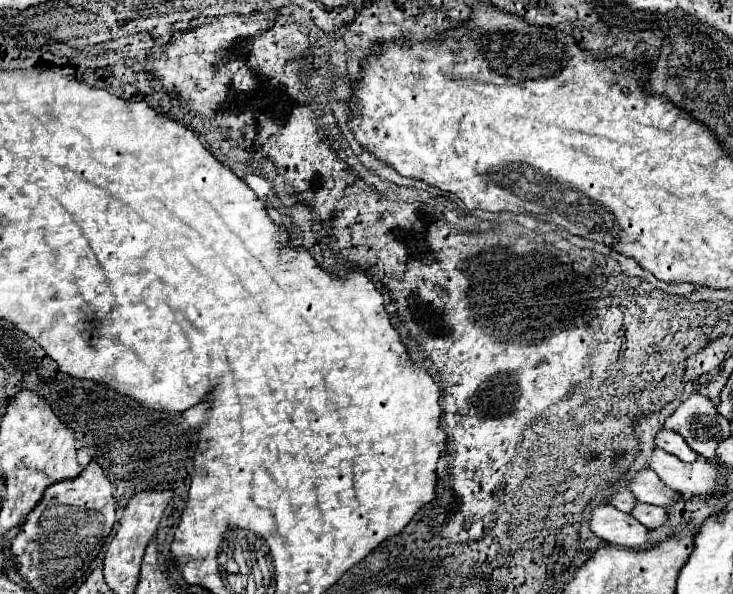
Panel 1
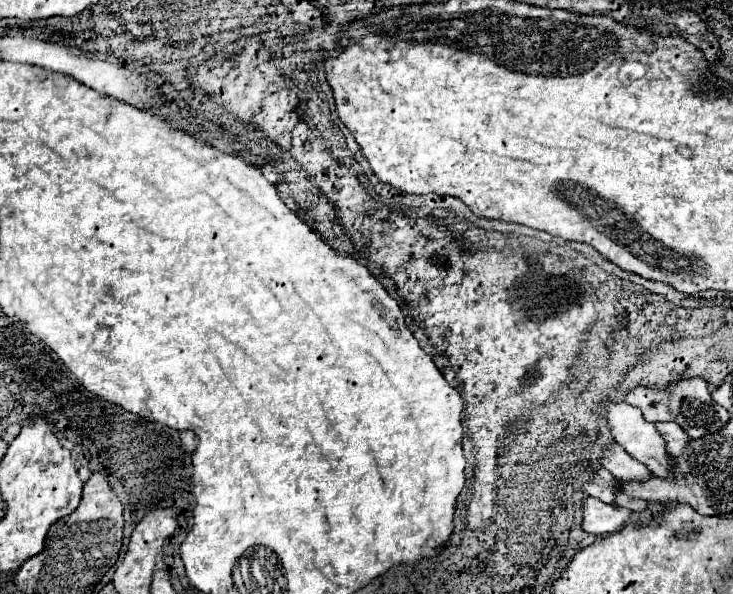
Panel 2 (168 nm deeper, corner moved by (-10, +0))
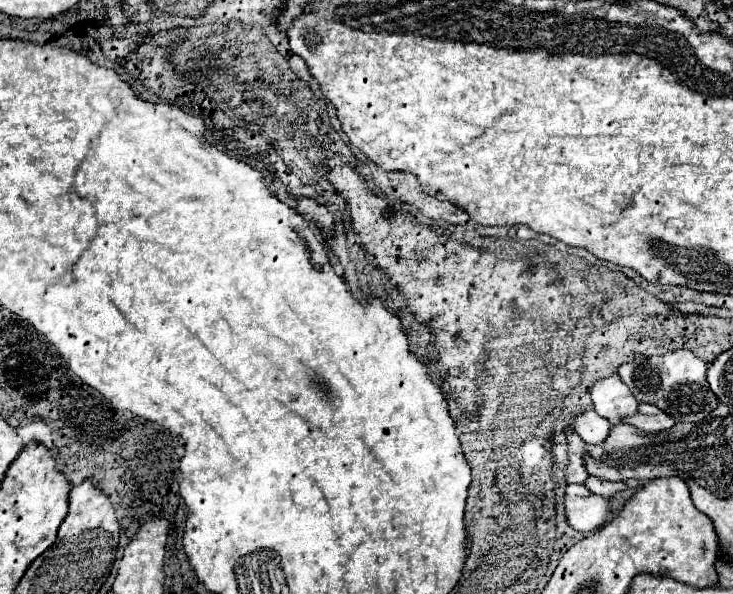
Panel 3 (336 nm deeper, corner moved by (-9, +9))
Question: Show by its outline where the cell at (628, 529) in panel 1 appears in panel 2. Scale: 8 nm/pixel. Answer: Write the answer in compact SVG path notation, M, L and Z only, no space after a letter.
M586 497L582 529L594 535L614 533L620 527L624 527L624 523L628 523L630 517L632 517L630 509L618 505L606 505L594 497Z

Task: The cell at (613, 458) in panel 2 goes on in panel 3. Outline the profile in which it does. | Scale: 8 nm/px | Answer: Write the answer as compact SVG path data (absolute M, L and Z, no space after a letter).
M585 410L583 414L569 418L569 424L587 444L601 444L611 428L609 420L599 416L595 410Z

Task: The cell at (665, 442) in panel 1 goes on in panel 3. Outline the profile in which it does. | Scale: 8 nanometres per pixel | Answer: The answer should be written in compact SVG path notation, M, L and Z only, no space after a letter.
M639 404L637 412L635 412L633 416L627 416L623 422L625 422L625 424L631 424L631 426L647 432L647 434L649 434L649 432L669 430L669 428L675 424L675 420L673 420L669 414L661 412L661 410L659 410L657 406L653 406L653 404Z

